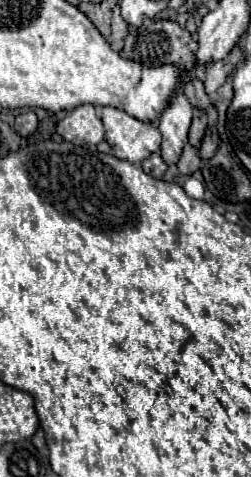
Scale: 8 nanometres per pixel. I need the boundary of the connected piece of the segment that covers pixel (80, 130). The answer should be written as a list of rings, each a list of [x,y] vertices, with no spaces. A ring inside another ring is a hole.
[[[81,105],[69,111],[67,117],[57,123],[57,133],[65,141],[83,147],[95,147],[105,137],[103,123],[97,117],[93,105]]]

